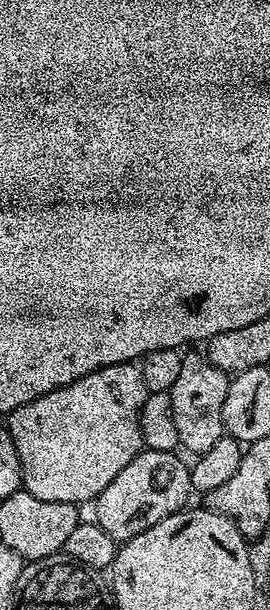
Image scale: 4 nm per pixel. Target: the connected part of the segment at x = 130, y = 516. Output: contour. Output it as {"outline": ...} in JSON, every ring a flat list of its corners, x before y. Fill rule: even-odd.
{"outline":[[143,449,116,475,115,481,111,481,111,485,107,485,107,489,103,489,103,493,99,493,95,500,97,506,95,522,101,526,103,533,111,533,111,537,118,541,139,537,139,533,151,529,151,525,159,525,163,517,175,514,188,504,185,502,193,491,192,481,189,479,190,468,179,456,180,454,171,451]]}

